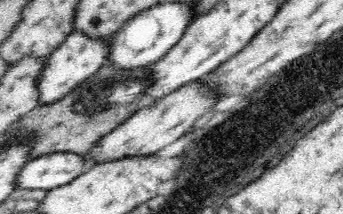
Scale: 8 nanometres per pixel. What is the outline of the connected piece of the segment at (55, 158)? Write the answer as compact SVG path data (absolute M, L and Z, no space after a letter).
M56 152L28 160L16 175L16 190L50 191L80 177L84 167L82 156L72 152Z

